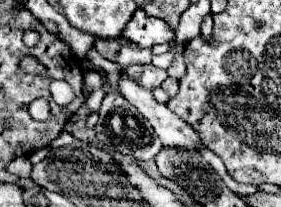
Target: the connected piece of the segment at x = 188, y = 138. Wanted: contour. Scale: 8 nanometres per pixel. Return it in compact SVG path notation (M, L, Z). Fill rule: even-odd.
M119 69L117 87L119 87L119 93L151 123L151 127L155 129L163 147L199 151L201 139L193 131L193 127L187 125L181 117L177 117L173 111L169 111L167 105L157 103L149 89L139 87L131 77L125 77L125 73L121 69Z

